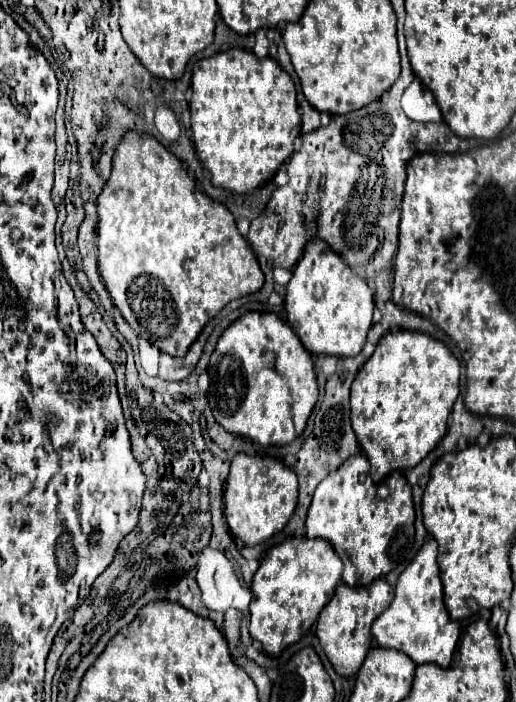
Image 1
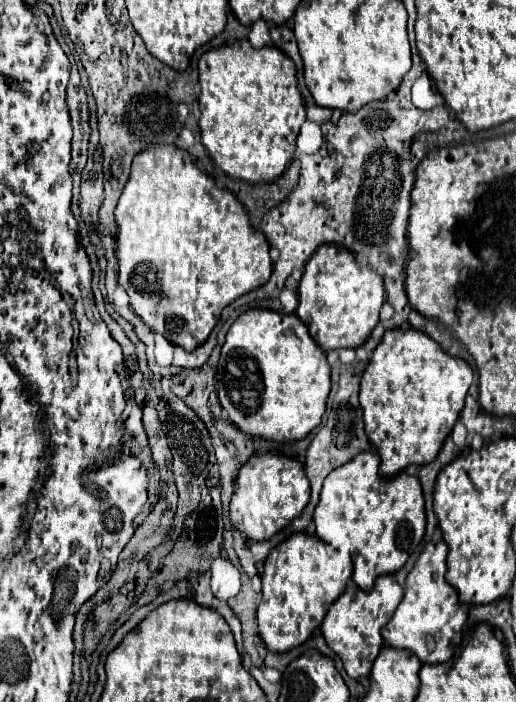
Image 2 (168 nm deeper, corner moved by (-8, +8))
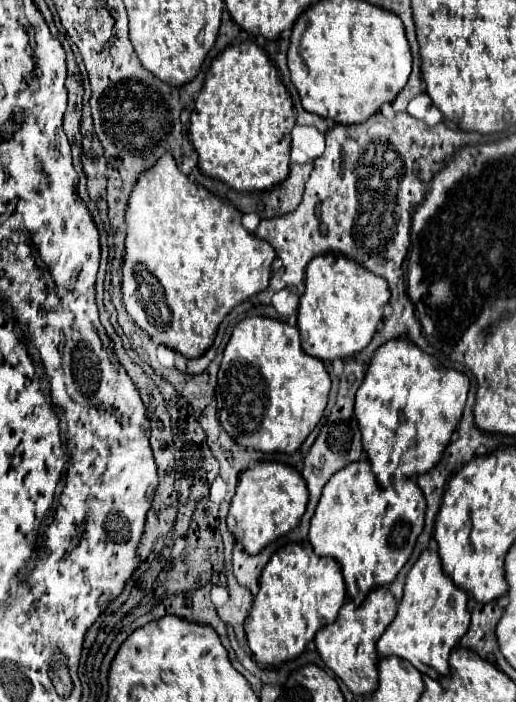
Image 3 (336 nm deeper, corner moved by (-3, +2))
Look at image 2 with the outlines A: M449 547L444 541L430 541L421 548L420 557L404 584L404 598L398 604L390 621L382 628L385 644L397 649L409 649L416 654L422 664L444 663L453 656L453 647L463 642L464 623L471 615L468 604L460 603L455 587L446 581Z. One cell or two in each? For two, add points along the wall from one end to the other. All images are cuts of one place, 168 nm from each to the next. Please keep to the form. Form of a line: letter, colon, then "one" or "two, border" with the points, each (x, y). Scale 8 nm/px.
A: one

